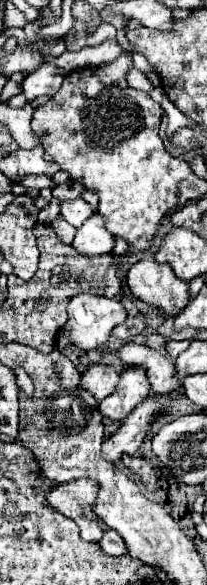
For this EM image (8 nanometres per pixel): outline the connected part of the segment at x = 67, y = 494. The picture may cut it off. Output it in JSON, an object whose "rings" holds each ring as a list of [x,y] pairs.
{"rings":[[[73,479],[69,483],[61,483],[45,495],[45,505],[49,509],[55,509],[63,513],[65,517],[77,521],[83,533],[83,525],[79,523],[79,505],[81,507],[93,507],[97,497],[99,485],[93,479]]]}

